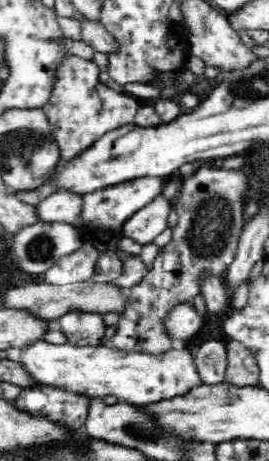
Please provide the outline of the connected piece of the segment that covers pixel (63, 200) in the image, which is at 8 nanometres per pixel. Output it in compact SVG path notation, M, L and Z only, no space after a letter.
M56 191L35 205L37 220L46 223L79 224L82 196L69 191Z

